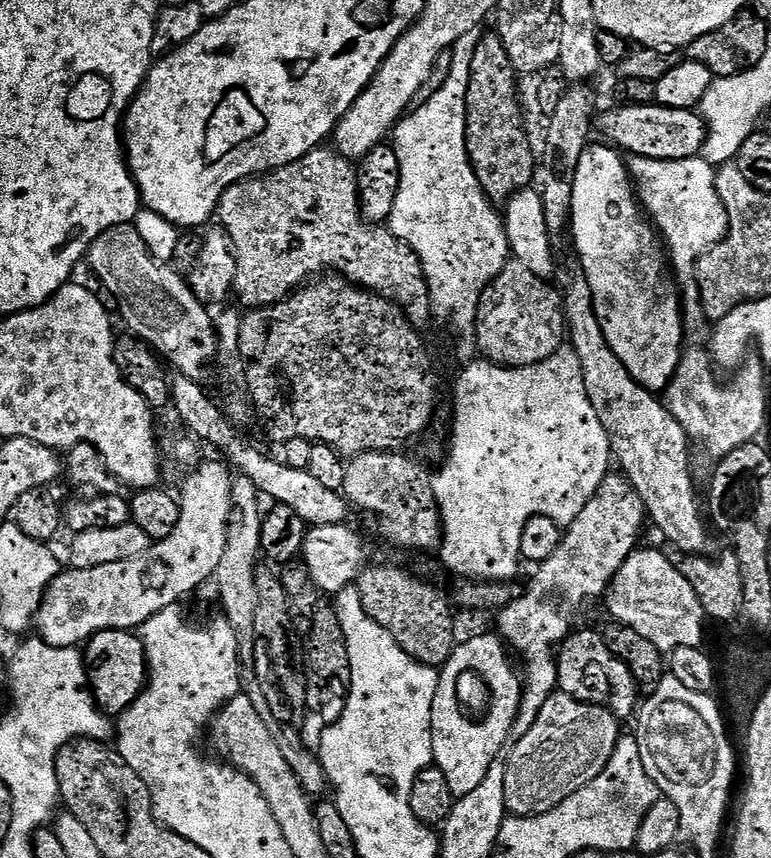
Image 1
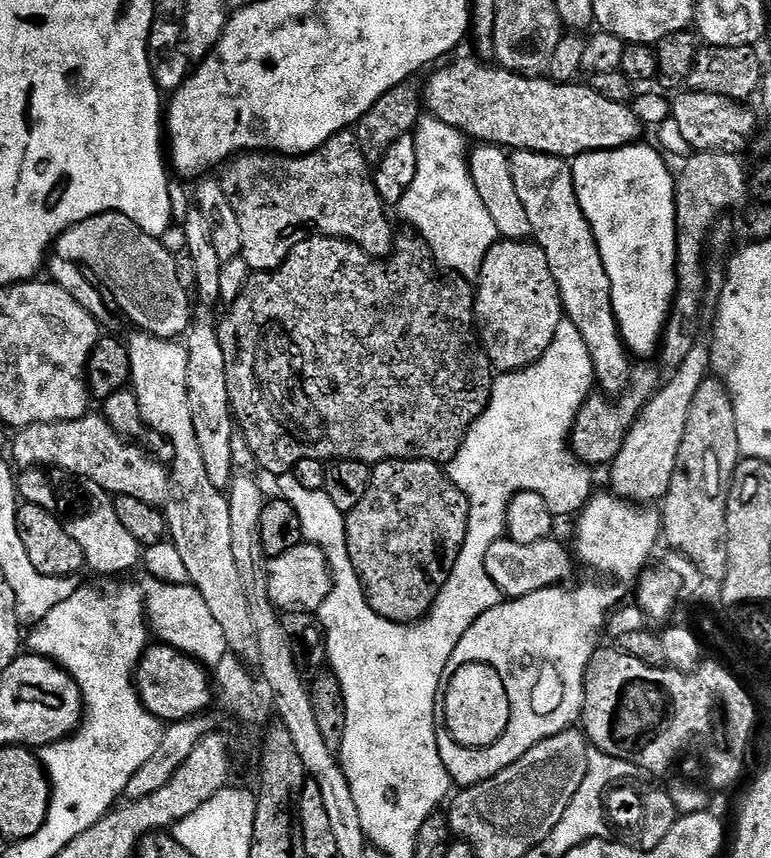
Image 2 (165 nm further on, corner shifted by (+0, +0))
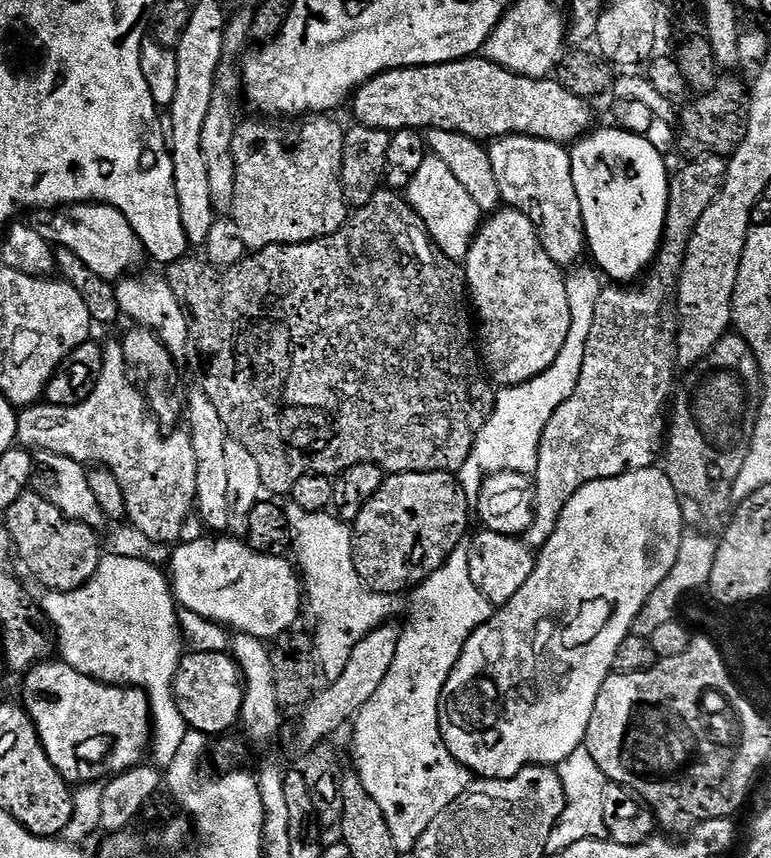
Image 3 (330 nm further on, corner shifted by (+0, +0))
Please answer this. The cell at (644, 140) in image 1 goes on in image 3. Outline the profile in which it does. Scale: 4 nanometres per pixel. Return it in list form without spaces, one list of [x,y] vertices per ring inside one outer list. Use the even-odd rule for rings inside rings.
[[[469,58],[451,60],[445,64],[425,64],[422,68],[389,68],[381,76],[367,80],[361,88],[356,89],[350,100],[350,109],[356,115],[354,120],[357,125],[388,133],[401,132],[404,128],[437,128],[447,132],[461,132],[463,136],[481,142],[505,136],[531,136],[533,140],[549,140],[550,143],[568,146],[580,140],[593,127],[588,104],[585,97],[575,96],[562,87],[559,79],[535,80],[506,70],[487,58]]]

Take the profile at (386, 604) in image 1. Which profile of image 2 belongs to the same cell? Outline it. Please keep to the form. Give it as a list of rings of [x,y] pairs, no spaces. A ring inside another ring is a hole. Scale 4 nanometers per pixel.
[[[387,460],[372,468],[370,486],[366,486],[366,495],[354,510],[350,510],[344,517],[346,522],[346,542],[350,550],[350,562],[354,562],[354,570],[357,571],[358,578],[365,590],[365,598],[369,606],[373,608],[382,618],[389,619],[395,624],[413,624],[423,619],[431,607],[434,606],[435,599],[438,598],[447,576],[453,570],[457,555],[461,552],[461,546],[465,542],[466,530],[469,522],[469,500],[449,479],[447,471],[437,462],[430,460]]]

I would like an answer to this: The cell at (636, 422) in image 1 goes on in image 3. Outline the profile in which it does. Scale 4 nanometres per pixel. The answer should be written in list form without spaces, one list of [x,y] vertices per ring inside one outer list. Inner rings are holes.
[[[505,136],[488,148],[488,157],[492,164],[498,166],[496,177],[500,183],[501,197],[506,198],[507,203],[517,212],[525,212],[532,219],[532,225],[540,233],[540,241],[546,254],[550,254],[550,258],[554,258],[554,262],[561,268],[571,269],[575,260],[586,256],[586,241],[580,217],[578,190],[574,190],[570,152],[563,145],[550,143],[549,140],[533,140],[531,136]]]

